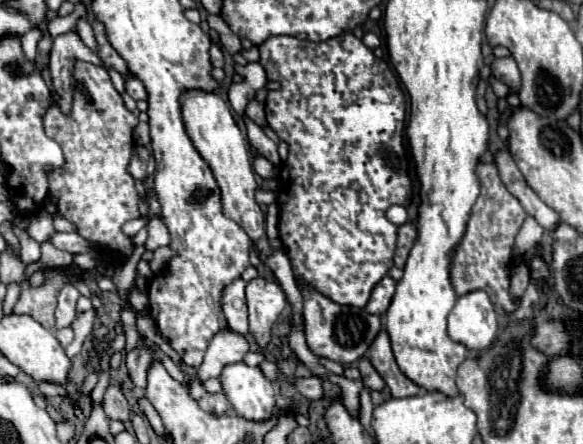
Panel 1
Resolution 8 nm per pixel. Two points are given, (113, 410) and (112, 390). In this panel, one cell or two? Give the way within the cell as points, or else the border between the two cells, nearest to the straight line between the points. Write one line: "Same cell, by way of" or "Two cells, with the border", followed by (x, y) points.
Same cell, by way of (110, 400)

